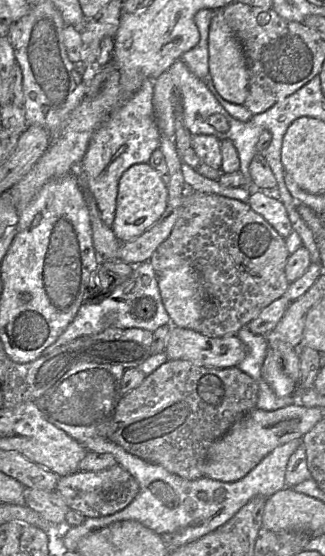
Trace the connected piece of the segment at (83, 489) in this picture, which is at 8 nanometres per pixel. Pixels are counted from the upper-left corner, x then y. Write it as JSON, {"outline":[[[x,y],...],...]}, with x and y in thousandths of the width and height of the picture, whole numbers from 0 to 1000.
{"outline":[[[363,835],[317,847],[237,847],[206,856],[182,856],[169,883],[194,894],[218,917],[292,932],[345,926],[388,914],[418,894],[428,872],[418,862]]]}

